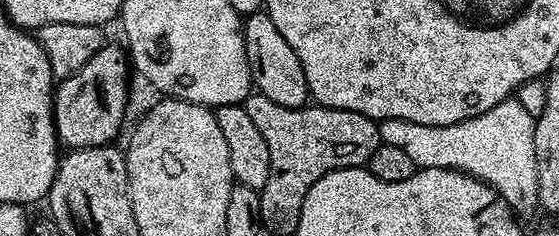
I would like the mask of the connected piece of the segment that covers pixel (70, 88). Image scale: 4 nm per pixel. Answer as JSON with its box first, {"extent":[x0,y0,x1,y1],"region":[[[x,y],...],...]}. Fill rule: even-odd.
{"extent":[54,43,132,149],"region":[[[107,43],[76,74],[61,81],[54,90],[54,125],[58,139],[67,149],[107,146],[118,136],[126,120],[132,68],[125,47]]]}

